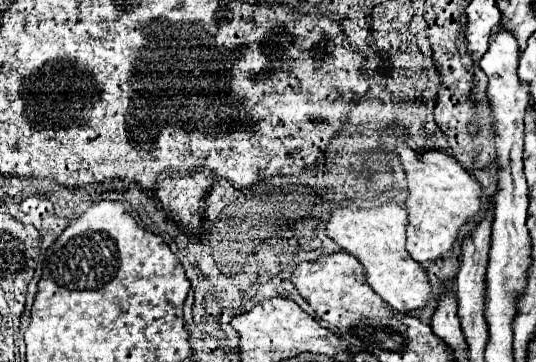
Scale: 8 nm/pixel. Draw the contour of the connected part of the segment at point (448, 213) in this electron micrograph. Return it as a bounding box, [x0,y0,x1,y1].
[394,140,482,266]

